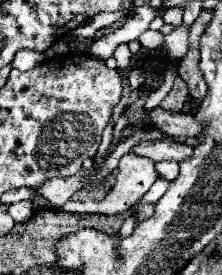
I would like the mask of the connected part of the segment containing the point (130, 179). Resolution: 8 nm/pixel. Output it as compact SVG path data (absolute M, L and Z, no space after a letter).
M133 153L124 155L118 164L118 175L116 177L116 183L113 188L108 192L107 196L100 202L87 201L87 202L75 202L70 200L63 205L63 208L55 208L40 194L37 194L31 201L33 202L33 209L57 209L67 210L67 212L89 212L89 214L121 214L121 212L127 212L131 210L147 192L149 188L153 186L153 182L157 180L157 172L155 172L155 162L153 160L137 156Z

